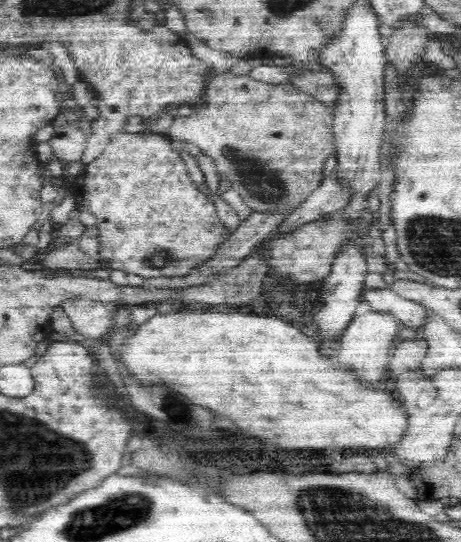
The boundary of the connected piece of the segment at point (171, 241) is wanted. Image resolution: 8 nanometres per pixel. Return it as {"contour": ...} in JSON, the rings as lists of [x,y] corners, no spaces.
{"contour":[[[122,130],[112,133],[102,153],[94,161],[86,163],[75,177],[72,188],[78,207],[96,217],[97,257],[112,270],[120,269],[147,279],[162,275],[184,275],[200,261],[208,259],[214,251],[214,245],[226,241],[231,234],[218,221],[214,205],[188,179],[184,163],[171,148],[169,138],[161,134]]]}

